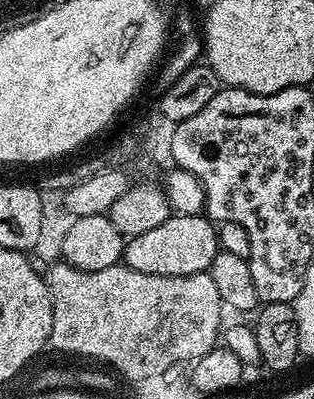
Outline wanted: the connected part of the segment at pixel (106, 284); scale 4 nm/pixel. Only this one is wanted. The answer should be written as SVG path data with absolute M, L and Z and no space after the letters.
M61 259L58 260L58 265L50 267L49 273L46 272L44 278L51 295L51 335L49 336L49 345L52 348L57 348L61 353L78 353L81 357L94 357L97 360L94 362L97 363L106 361L106 366L112 367L118 374L121 372L129 381L144 383L149 377L159 376L169 371L169 368L176 361L186 361L186 363L196 361L204 353L215 348L219 341L219 334L223 329L223 324L221 325L221 312L223 312L221 296L219 290L215 288L215 279L211 279L211 275L207 271L195 275L143 275L143 271L135 271L123 263L103 267L103 271L81 271Z

